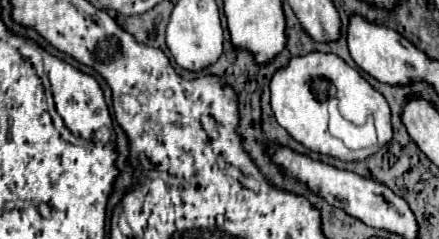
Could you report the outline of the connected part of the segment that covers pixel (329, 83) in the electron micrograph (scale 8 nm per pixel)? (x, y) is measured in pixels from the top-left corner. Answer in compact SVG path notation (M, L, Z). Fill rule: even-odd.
M311 51L307 55L291 57L287 65L279 67L269 83L271 89L271 109L277 117L277 123L303 147L329 155L335 159L343 161L357 161L365 159L373 151L379 151L385 143L391 141L391 113L385 97L375 91L361 75L357 69L347 65L341 57L335 53L321 53L321 51ZM337 97L343 105L351 103L351 109L359 109L361 115L365 117L367 113L373 115L375 127L377 127L377 145L371 149L361 149L361 151L351 151L343 145L343 141L335 139L327 131L327 101Z

